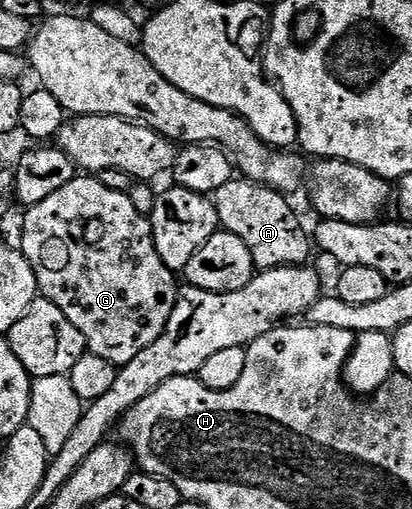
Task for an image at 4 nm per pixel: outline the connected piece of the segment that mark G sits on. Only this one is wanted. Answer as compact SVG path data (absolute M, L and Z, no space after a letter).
M77 177L72 179L66 185L62 185L62 189L58 189L58 193L50 193L50 197L46 197L46 201L42 201L37 207L27 208L28 220L24 223L25 245L23 244L23 246L25 248L33 247L36 251L45 251L48 254L48 267L42 267L42 265L36 267L36 282L39 294L50 300L54 305L58 305L58 309L62 309L62 313L66 313L66 317L72 322L74 329L78 329L78 333L82 333L87 350L91 354L106 357L106 361L115 363L117 368L123 369L134 360L134 357L138 356L138 353L157 341L159 335L166 329L167 322L170 321L170 315L175 309L176 292L178 290L176 279L178 279L178 275L177 272L171 271L165 265L162 257L158 257L158 249L154 245L149 216L138 213L138 209L134 209L131 194L124 192L123 195L122 192L115 191L114 188L107 187L106 184L99 183L96 179L99 178Z

